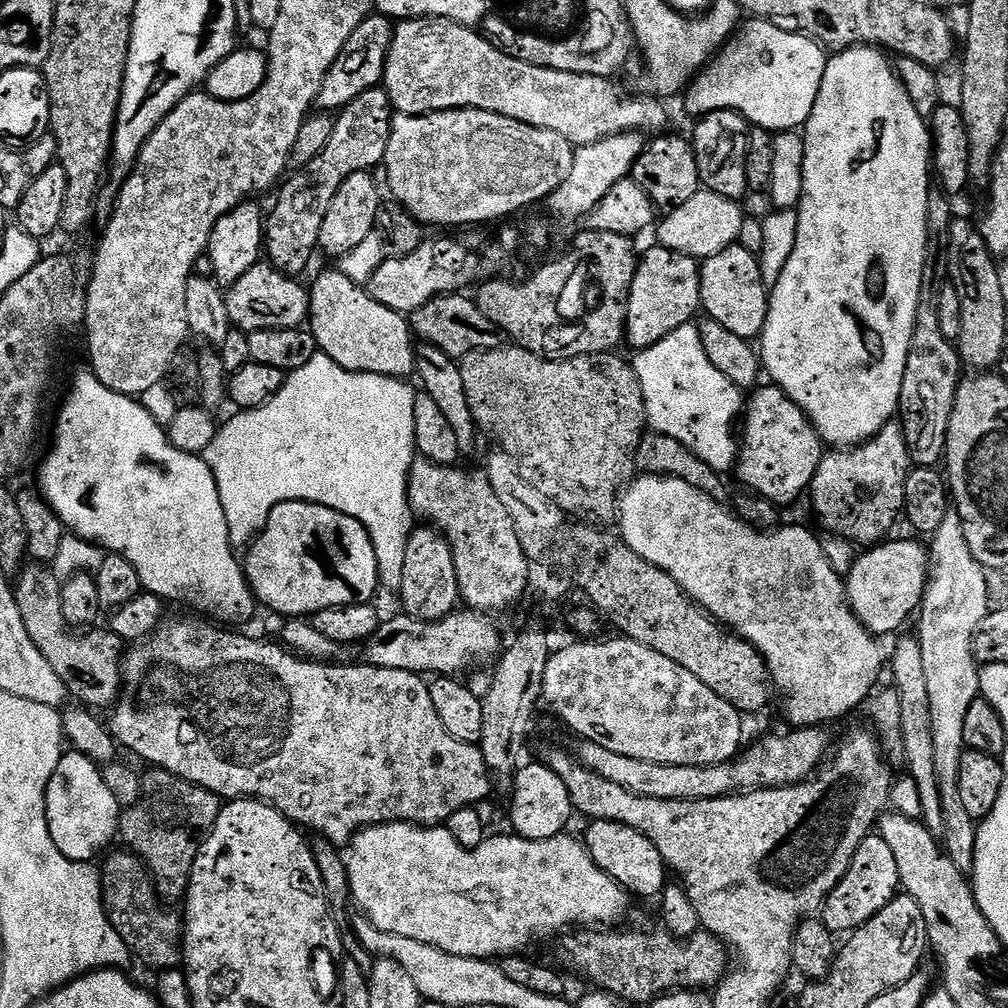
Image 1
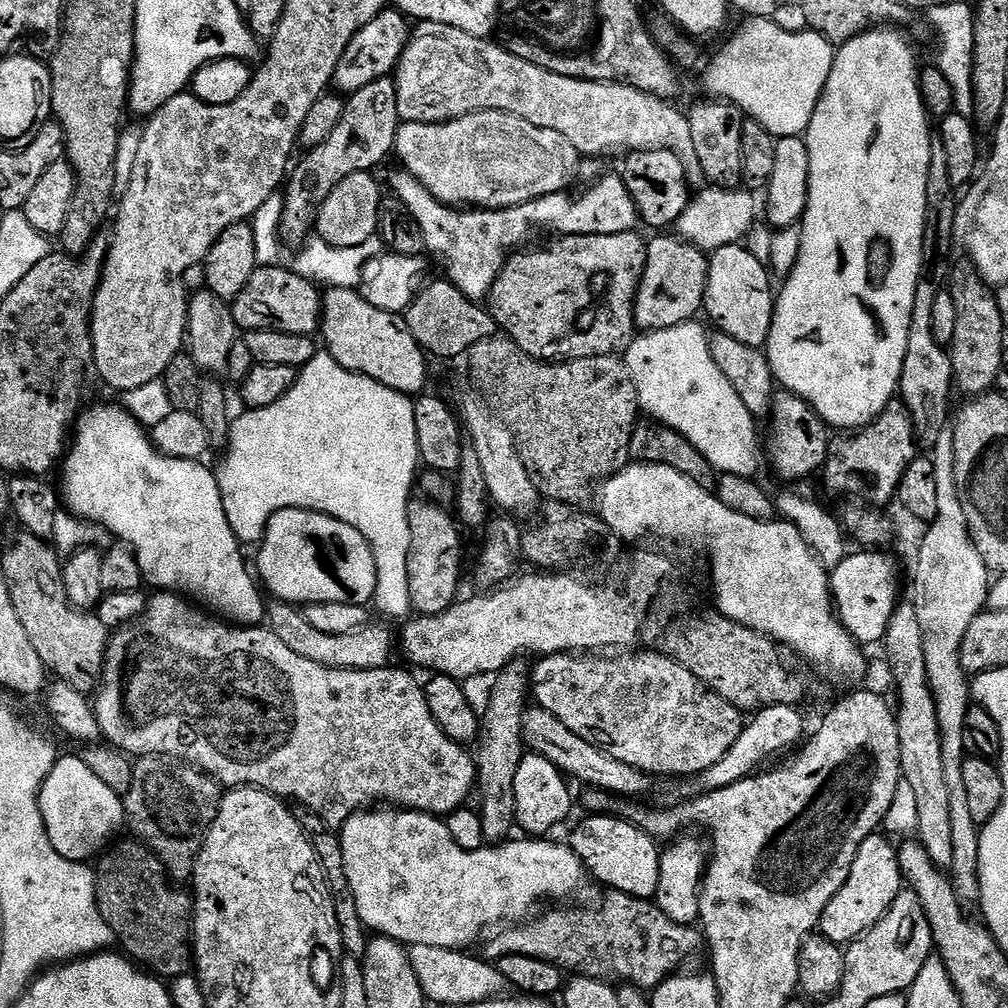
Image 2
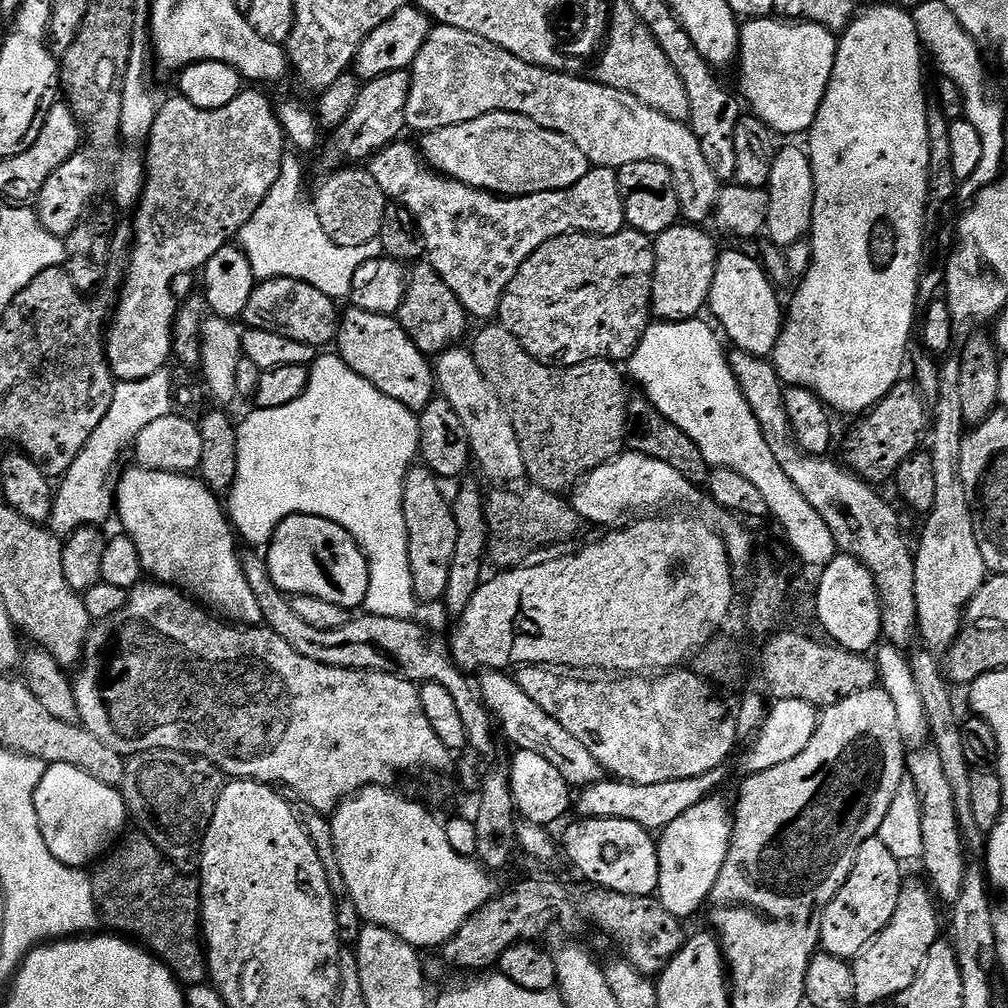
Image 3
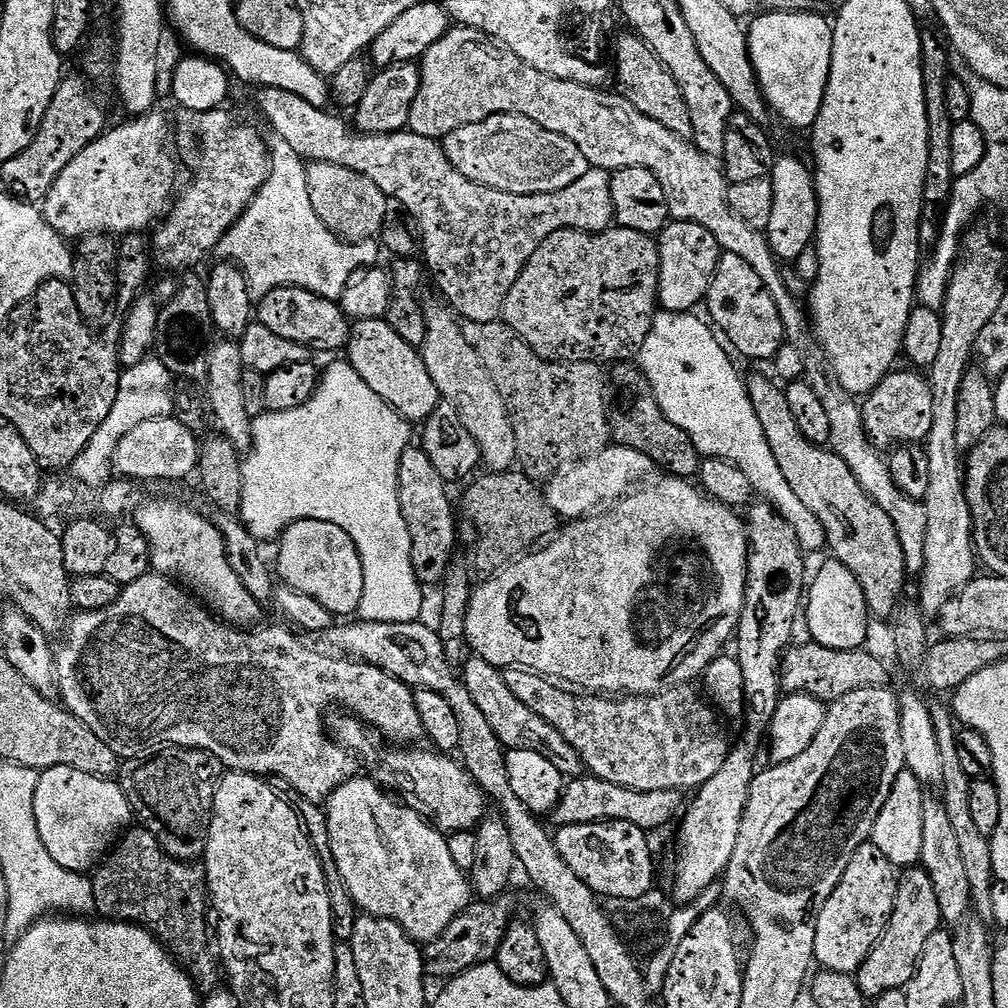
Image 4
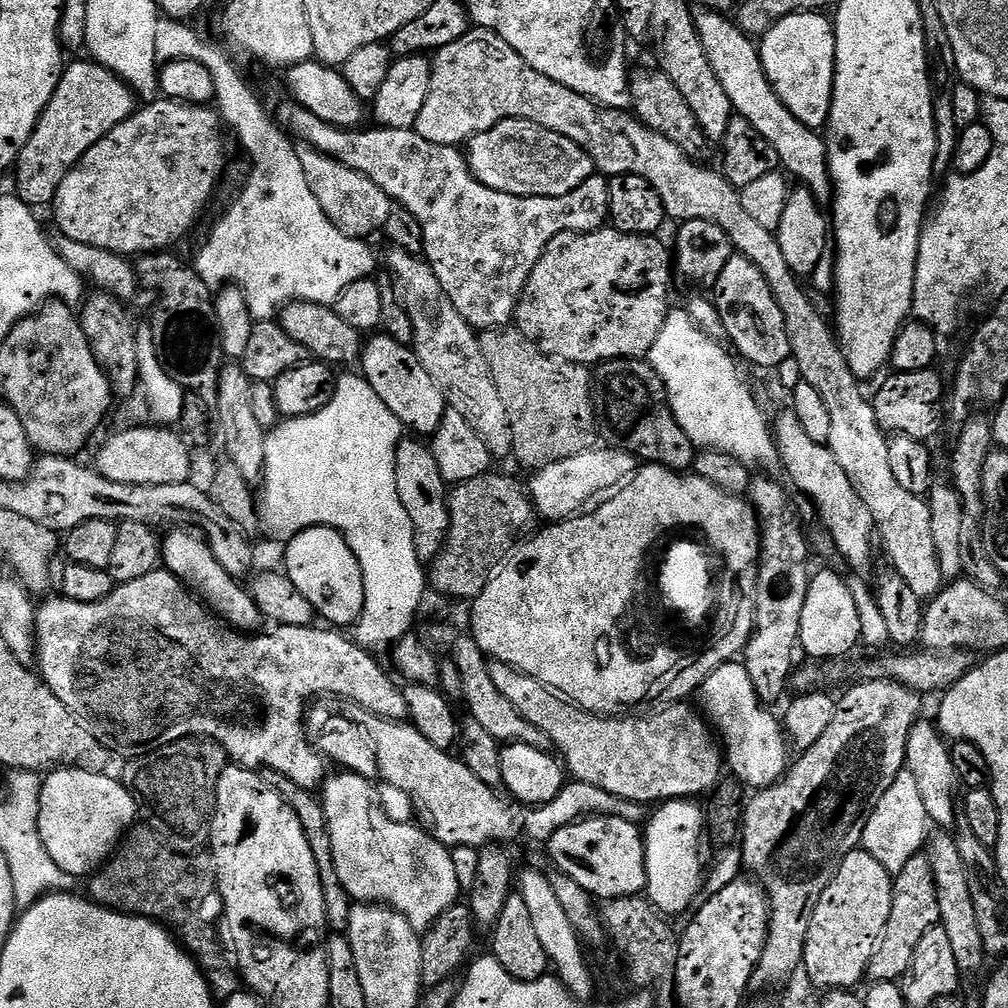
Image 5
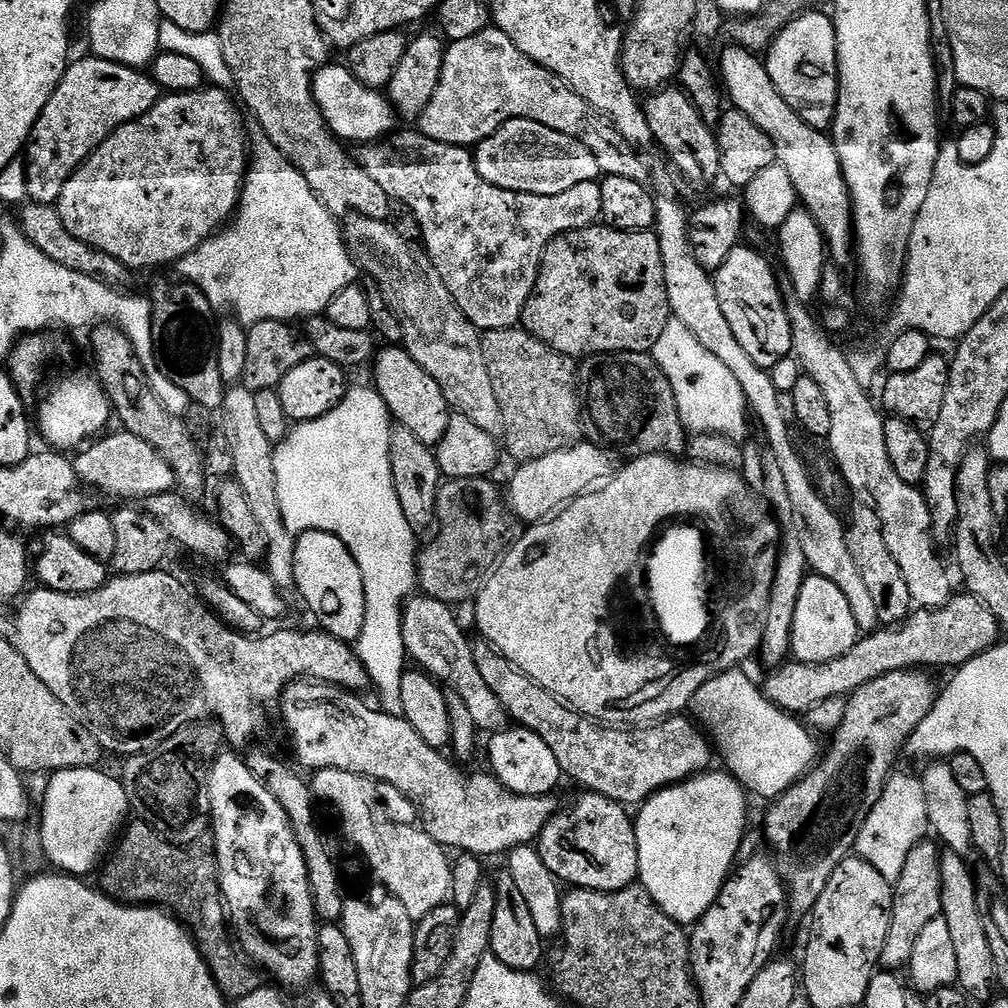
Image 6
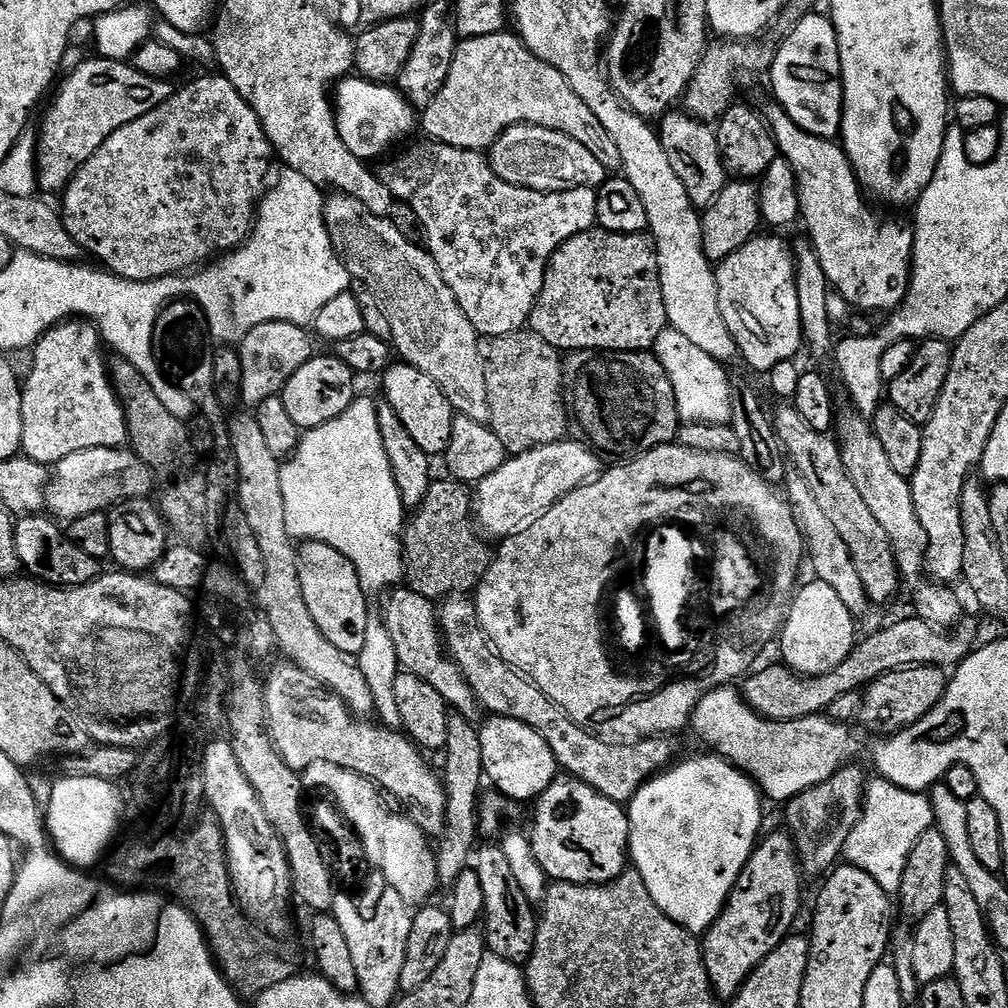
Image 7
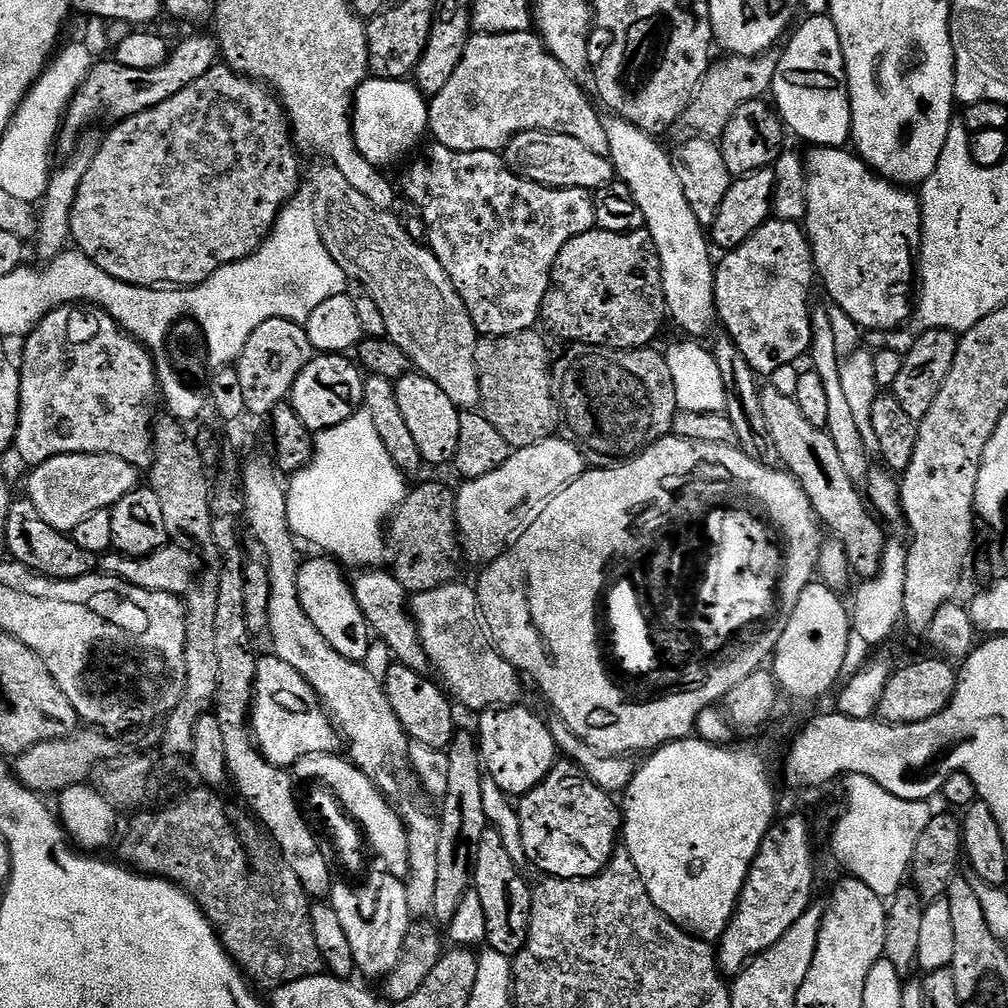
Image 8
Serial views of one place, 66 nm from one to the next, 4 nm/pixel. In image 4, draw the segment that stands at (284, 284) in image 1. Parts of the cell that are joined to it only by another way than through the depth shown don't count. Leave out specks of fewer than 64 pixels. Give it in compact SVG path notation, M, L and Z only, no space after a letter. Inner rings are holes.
M291 284L278 290L270 290L270 294L259 297L254 308L255 319L262 326L274 330L281 338L290 338L290 342L298 342L310 350L316 348L320 352L336 352L347 349L348 336L352 333L352 324L337 301L322 298L305 288Z

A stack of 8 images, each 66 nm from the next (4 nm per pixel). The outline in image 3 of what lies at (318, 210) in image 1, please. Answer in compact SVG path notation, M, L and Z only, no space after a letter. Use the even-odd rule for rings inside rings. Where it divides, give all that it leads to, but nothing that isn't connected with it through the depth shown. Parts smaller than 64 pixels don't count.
M407 71L387 72L378 78L367 81L358 94L358 102L354 102L354 110L332 133L332 141L328 144L328 160L332 166L356 166L367 162L386 147L397 143L406 132L406 98L410 90L411 75Z

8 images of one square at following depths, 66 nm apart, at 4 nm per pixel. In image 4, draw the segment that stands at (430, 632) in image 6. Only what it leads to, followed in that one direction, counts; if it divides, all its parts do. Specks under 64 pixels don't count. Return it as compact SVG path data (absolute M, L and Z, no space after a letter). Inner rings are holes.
M472 654L469 657L464 664L464 672L462 668L464 685L466 690L470 690L470 698L474 698L474 702L490 722L494 734L498 734L498 742L502 742L508 750L534 750L534 754L542 754L542 758L558 766L565 778L581 775L585 767L580 761L578 750L574 750L574 746L570 746L570 742L566 742L566 738L562 738L562 734L558 734L558 730L554 730L554 726L550 726L546 718L538 718L538 714L530 710L530 706L525 706L518 698L514 698L510 686L506 686L501 669L495 668L481 656Z

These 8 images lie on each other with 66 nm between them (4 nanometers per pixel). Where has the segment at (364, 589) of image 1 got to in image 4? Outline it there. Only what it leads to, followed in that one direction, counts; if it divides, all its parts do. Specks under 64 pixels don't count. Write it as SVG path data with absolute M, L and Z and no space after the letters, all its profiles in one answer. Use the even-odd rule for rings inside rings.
M317 520L294 522L285 530L278 547L280 557L277 558L275 567L283 583L322 602L322 606L326 606L333 617L348 618L351 617L348 616L351 612L353 615L359 609L364 589L364 571L358 550L342 526Z

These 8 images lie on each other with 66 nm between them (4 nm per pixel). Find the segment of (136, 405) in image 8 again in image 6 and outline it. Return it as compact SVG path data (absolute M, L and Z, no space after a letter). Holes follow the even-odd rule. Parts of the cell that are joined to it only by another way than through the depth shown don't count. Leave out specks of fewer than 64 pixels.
M88 374L88 376L68 376L65 380L60 380L56 385L53 386L52 389L49 390L48 393L44 396L44 401L40 404L40 428L38 424L38 432L44 435L45 445L51 446L56 450L68 450L64 448L76 448L79 449L81 446L87 445L89 442L95 441L97 437L101 435L105 431L104 427L108 424L108 419L111 421L113 419L114 413L112 411L112 403L108 400L108 395L104 393L104 388L100 385L100 381L96 379L95 375Z

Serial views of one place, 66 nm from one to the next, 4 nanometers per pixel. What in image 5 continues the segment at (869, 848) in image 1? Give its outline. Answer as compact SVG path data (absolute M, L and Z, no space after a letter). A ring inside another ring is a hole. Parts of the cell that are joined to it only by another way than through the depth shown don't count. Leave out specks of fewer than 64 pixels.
M863 847L854 849L850 854L846 854L846 859L842 862L842 866L838 866L838 874L834 874L834 878L830 882L830 886L826 886L826 890L822 890L822 898L818 898L818 906L814 906L814 918L810 918L810 930L806 934L806 946L804 947L804 963L810 973L811 981L819 990L852 990L857 986L856 983L867 977L868 967L874 958L877 948L880 947L880 939L884 936L886 926L890 922L890 910L892 909L892 882L893 873L886 870L886 866L882 866L882 862L878 862L878 858L874 858L874 854L865 852Z

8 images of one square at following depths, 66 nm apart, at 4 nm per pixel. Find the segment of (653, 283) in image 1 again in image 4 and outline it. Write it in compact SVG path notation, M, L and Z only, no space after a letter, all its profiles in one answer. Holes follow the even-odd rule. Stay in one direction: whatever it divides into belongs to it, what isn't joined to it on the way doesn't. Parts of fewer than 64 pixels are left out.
M672 220L659 233L660 273L658 274L659 307L666 312L692 312L695 304L705 303L722 255L718 238L698 226L698 222Z

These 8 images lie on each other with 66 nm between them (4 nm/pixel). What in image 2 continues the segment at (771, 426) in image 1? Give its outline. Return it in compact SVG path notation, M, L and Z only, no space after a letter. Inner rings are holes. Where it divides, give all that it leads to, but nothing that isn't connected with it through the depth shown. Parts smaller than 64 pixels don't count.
M777 391L772 397L772 433L766 436L766 456L772 459L772 468L784 480L804 480L812 471L823 469L828 457L828 445L830 443L830 429L813 408L802 398L795 396L793 392Z

